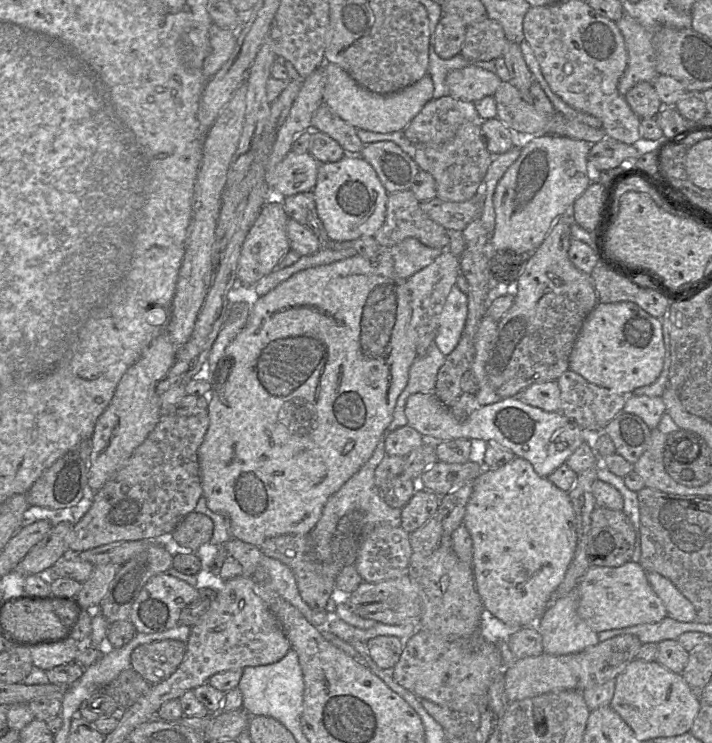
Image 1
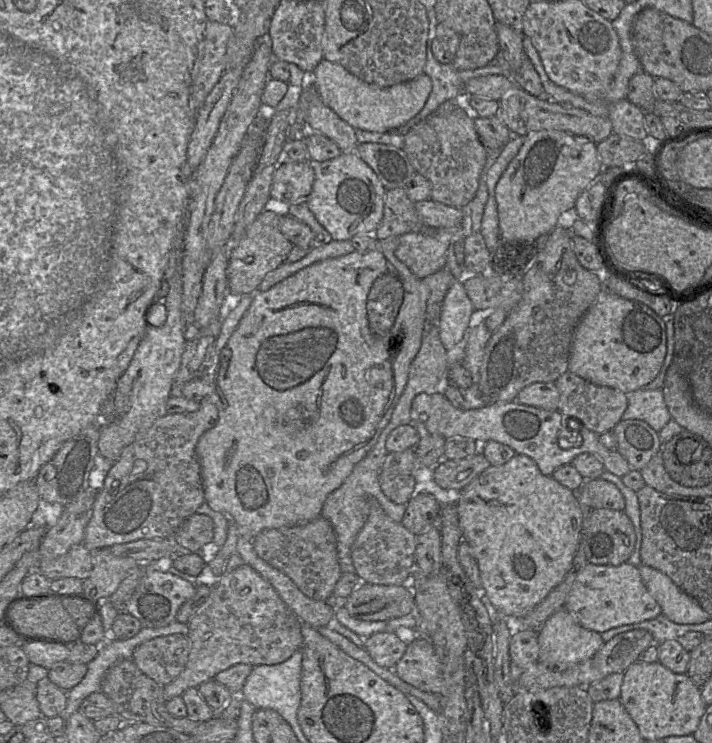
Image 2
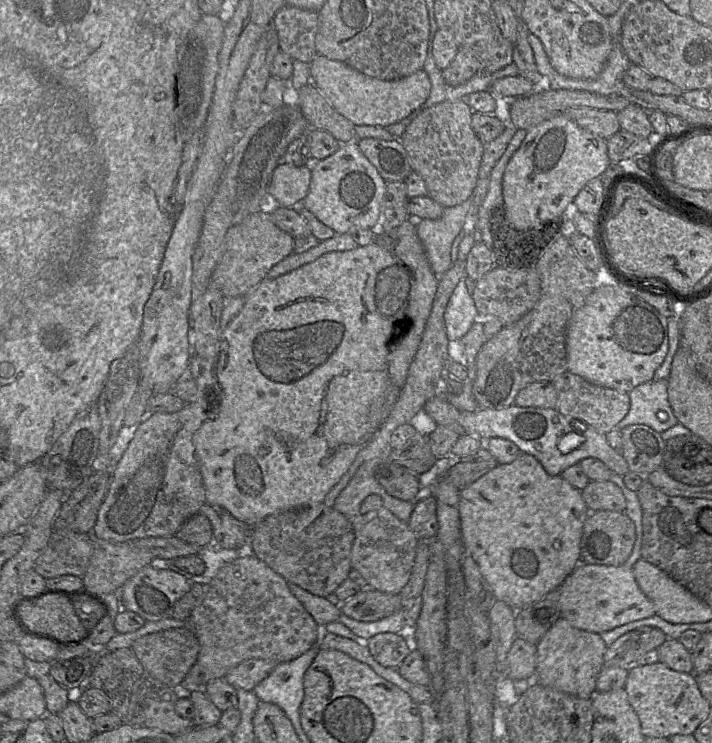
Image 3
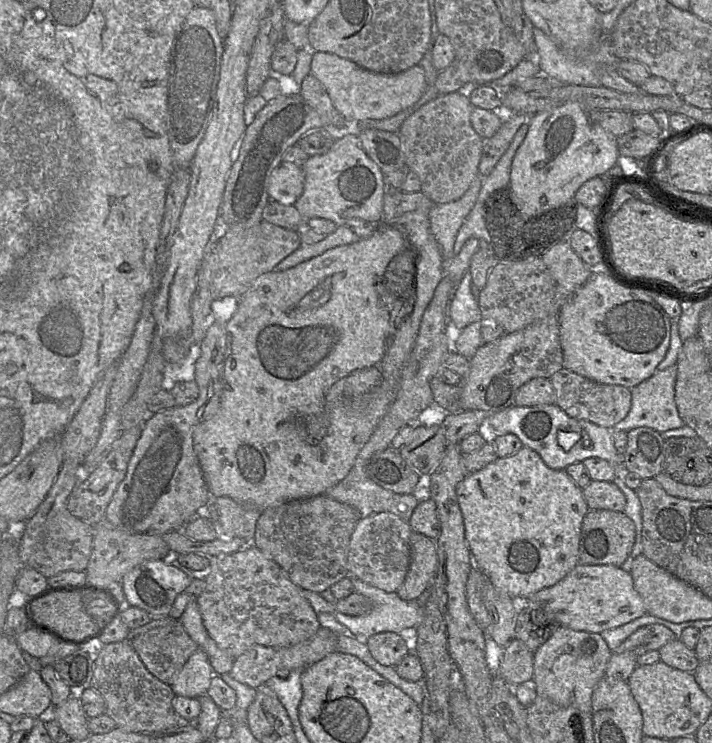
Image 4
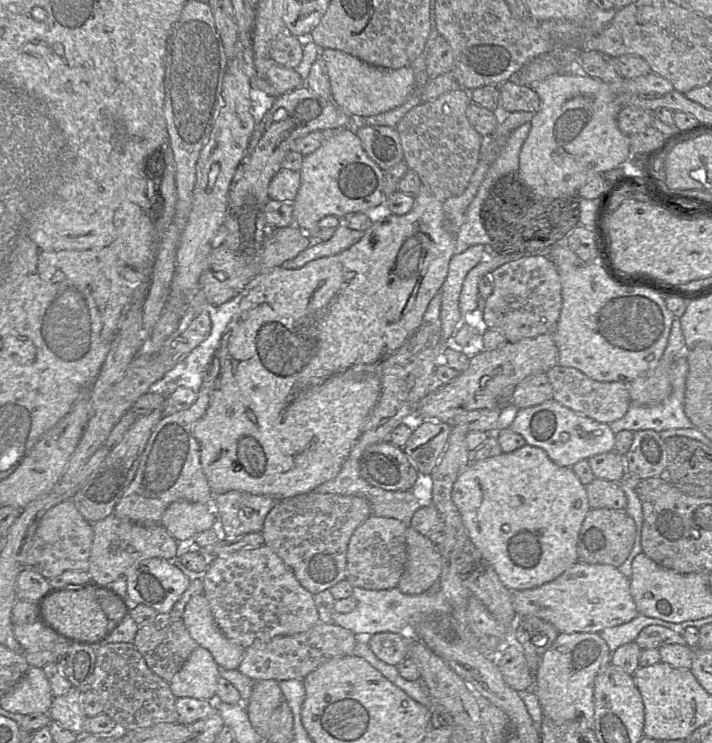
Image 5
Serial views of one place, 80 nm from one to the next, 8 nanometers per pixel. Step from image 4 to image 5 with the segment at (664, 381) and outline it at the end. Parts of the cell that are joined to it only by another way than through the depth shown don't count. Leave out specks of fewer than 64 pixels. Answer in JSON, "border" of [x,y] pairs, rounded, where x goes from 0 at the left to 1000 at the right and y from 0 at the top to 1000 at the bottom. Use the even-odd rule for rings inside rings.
{"border":[[[951,479],[941,495],[944,528],[938,536],[917,546],[885,544],[881,556],[869,565],[855,571],[865,584],[874,579],[933,579],[973,576],[961,553],[961,534],[966,486],[963,479]]]}

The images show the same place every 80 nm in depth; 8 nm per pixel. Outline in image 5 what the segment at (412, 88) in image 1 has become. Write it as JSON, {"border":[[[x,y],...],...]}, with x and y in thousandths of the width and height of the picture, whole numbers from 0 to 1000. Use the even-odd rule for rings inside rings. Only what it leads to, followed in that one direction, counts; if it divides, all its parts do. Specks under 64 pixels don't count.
{"border":[[[452,66],[449,78],[459,93],[466,136],[494,157],[524,156],[551,148],[566,140],[579,124],[583,102],[577,90],[528,90],[469,66]]]}

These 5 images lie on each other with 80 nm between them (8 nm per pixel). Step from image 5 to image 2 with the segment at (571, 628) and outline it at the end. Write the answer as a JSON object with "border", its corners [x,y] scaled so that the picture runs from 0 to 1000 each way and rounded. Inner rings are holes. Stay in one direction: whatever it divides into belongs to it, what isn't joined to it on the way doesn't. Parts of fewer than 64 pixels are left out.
{"border":[[[878,756],[869,762],[836,760],[826,758],[810,774],[792,816],[810,836],[824,847],[847,852],[860,845],[893,840],[921,832],[930,825],[927,814],[909,794],[897,764]]]}

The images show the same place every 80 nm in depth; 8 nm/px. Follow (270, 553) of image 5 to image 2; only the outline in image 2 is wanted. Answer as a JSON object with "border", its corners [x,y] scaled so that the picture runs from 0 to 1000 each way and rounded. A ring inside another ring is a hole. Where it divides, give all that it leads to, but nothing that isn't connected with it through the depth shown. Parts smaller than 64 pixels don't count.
{"border":[[[343,758],[333,766],[315,771],[298,790],[294,806],[264,838],[265,886],[256,904],[230,923],[233,942],[256,937],[263,927],[278,926],[285,919],[302,914],[309,904],[333,894],[386,895],[404,888],[414,878],[423,876],[424,840],[383,789],[353,762]]]}

